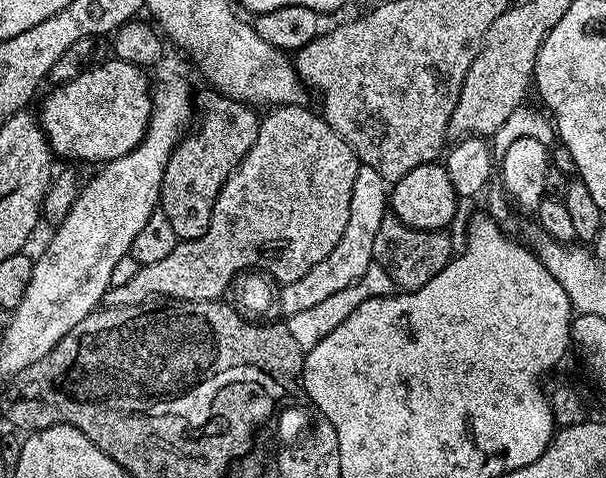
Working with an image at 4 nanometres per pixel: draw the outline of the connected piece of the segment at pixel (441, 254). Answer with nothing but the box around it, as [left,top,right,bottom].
[372,212,454,292]

